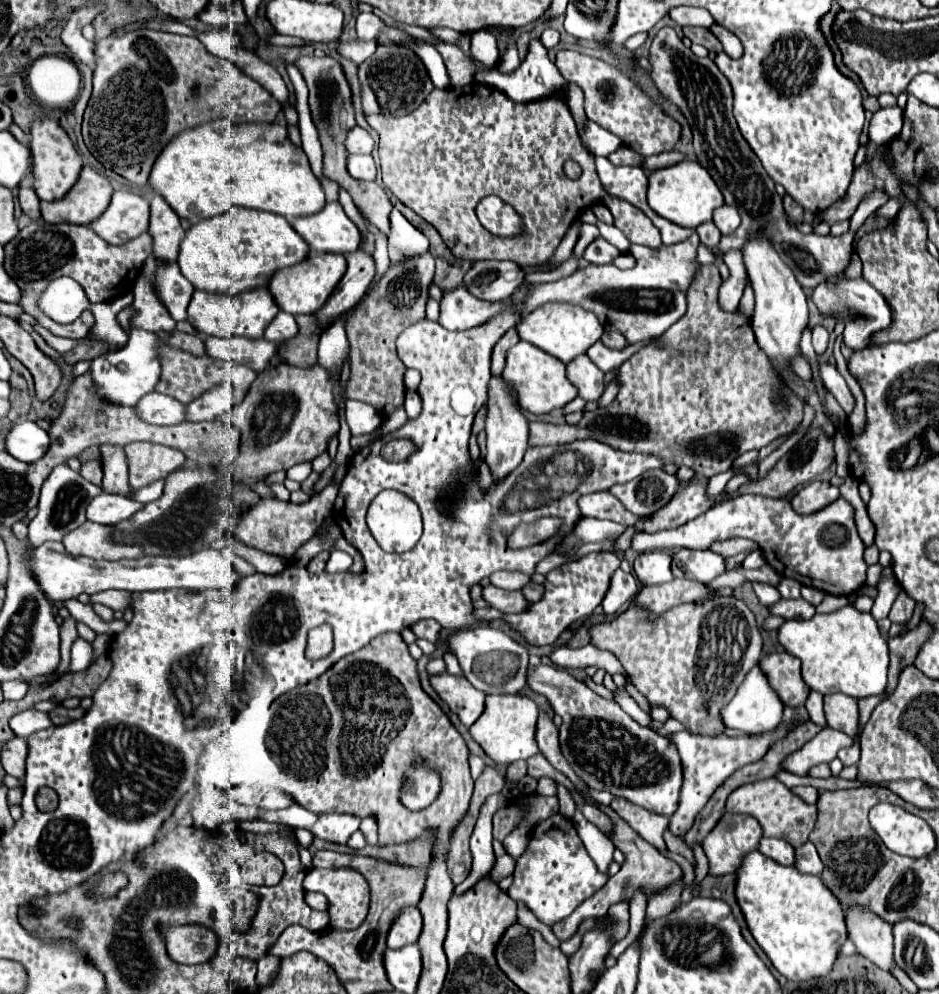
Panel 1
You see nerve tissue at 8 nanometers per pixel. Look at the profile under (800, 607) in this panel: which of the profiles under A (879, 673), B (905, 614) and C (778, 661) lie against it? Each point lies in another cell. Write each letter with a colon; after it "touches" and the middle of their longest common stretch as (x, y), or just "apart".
A: touches (801, 618)
B: apart
C: apart

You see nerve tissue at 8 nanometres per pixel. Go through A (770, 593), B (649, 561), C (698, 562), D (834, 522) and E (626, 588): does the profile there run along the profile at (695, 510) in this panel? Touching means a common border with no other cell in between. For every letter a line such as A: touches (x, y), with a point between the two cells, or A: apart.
A: apart
B: apart
C: apart
D: touches (684, 523)
E: apart

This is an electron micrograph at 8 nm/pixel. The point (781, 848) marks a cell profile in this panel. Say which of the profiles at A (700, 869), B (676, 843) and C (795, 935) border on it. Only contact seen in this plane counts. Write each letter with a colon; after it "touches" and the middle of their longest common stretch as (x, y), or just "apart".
A: apart
B: apart
C: touches (774, 859)

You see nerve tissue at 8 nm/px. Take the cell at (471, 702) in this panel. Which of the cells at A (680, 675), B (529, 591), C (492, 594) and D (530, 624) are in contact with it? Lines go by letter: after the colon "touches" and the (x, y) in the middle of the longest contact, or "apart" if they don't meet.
A: apart
B: apart
C: apart
D: apart

